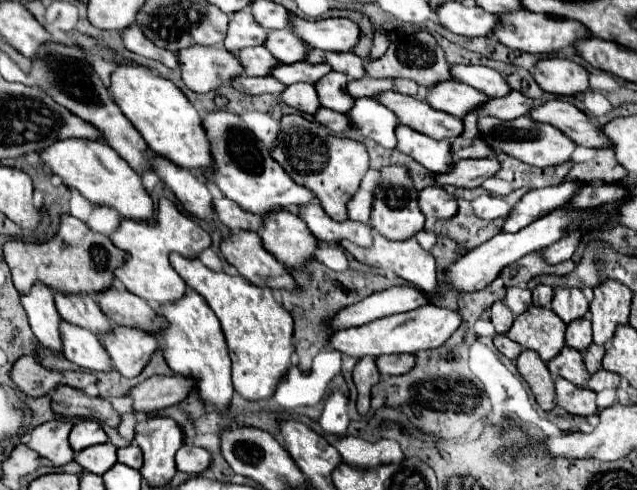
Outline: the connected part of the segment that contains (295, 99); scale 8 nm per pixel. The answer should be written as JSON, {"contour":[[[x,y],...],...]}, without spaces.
{"contour":[[[299,82],[299,84],[291,84],[281,92],[281,100],[303,112],[303,114],[313,114],[319,108],[319,100],[315,100],[315,86]]]}

